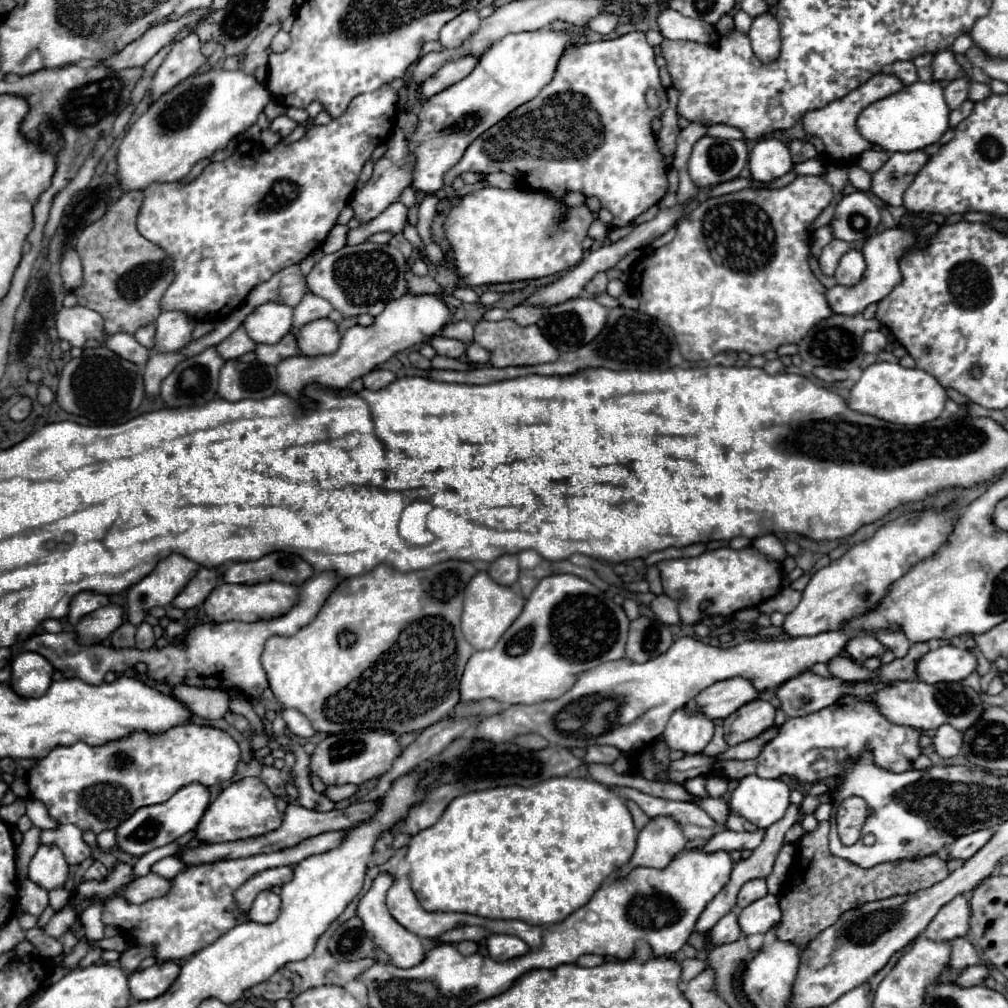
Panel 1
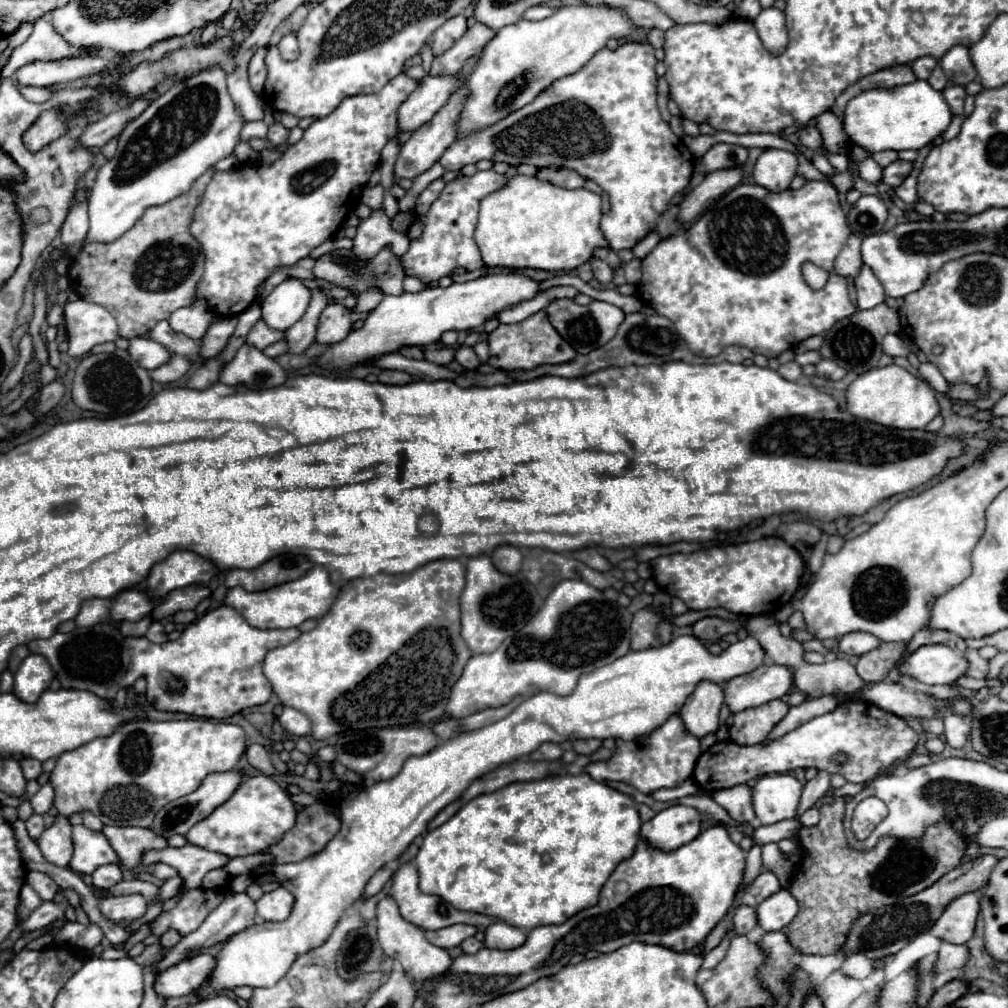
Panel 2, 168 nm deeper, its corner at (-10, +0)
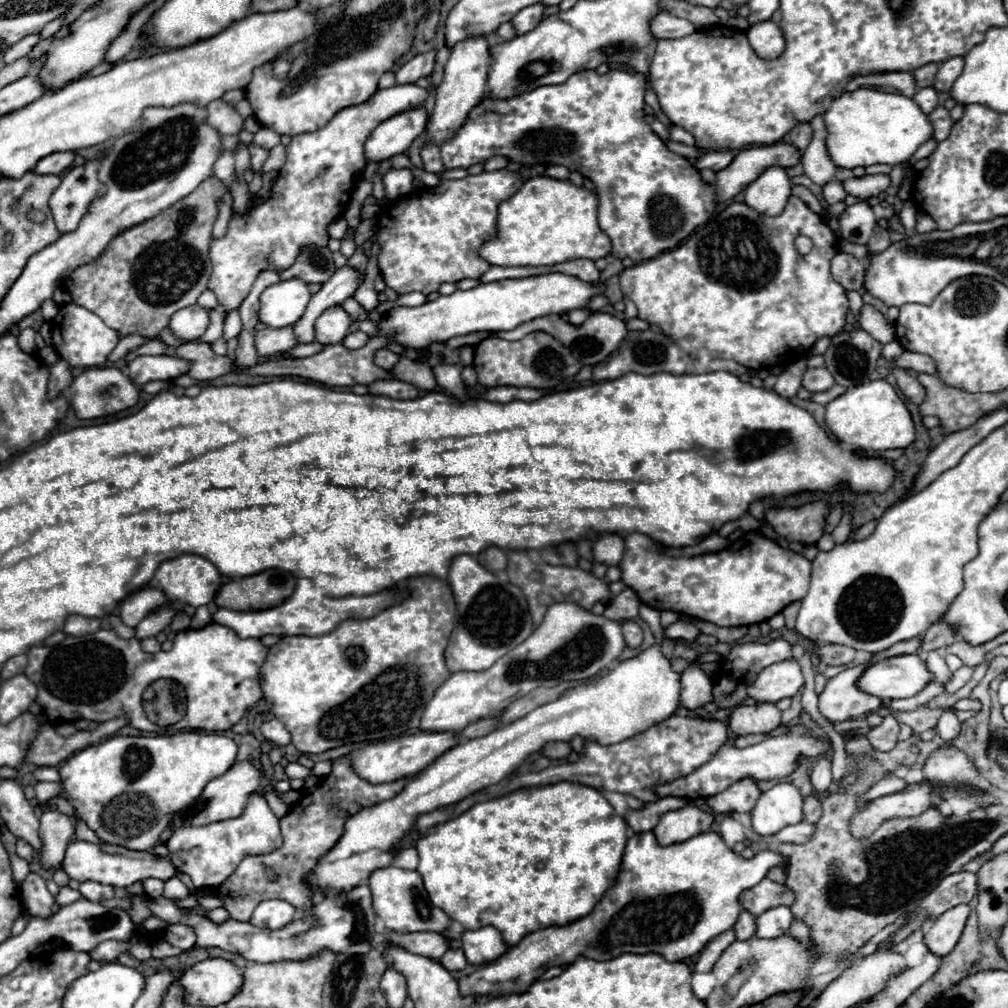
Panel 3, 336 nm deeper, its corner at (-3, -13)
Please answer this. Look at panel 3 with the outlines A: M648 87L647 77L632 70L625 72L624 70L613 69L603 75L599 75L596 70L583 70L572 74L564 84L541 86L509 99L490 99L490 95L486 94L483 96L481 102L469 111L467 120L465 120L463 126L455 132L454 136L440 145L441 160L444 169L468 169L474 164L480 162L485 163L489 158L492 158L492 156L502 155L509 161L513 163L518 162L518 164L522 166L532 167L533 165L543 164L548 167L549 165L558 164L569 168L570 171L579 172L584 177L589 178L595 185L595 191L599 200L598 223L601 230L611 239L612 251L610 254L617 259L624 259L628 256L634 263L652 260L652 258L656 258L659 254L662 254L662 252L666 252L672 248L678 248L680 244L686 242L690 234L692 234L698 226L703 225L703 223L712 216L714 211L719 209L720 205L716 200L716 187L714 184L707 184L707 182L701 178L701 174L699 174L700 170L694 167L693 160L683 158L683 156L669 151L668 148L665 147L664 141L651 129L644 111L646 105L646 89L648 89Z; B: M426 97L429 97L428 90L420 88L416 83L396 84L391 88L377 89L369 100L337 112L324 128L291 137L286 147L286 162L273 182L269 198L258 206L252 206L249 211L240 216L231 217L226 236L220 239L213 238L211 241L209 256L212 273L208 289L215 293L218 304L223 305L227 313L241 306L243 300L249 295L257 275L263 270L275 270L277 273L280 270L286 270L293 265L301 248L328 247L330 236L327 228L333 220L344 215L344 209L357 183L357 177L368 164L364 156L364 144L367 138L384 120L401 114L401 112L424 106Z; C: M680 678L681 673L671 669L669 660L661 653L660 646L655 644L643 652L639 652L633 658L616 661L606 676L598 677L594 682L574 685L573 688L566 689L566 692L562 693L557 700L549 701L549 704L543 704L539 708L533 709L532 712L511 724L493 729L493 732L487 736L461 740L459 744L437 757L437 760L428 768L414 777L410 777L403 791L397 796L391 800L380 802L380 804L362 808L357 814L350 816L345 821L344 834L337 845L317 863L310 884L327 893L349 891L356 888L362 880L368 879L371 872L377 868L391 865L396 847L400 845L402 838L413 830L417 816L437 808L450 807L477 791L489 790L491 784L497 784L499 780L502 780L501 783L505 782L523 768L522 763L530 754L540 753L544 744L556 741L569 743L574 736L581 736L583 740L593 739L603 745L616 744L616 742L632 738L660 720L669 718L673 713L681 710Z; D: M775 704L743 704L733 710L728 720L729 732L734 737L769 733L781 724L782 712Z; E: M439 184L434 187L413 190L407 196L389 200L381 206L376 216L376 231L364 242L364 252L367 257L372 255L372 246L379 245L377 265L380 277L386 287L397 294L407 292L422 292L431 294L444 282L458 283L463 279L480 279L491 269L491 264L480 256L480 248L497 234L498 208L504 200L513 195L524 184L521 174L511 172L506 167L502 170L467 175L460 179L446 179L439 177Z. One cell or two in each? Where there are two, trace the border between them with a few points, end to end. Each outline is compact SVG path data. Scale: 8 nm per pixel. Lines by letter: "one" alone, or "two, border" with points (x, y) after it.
A: one
B: one
C: one
D: one
E: one

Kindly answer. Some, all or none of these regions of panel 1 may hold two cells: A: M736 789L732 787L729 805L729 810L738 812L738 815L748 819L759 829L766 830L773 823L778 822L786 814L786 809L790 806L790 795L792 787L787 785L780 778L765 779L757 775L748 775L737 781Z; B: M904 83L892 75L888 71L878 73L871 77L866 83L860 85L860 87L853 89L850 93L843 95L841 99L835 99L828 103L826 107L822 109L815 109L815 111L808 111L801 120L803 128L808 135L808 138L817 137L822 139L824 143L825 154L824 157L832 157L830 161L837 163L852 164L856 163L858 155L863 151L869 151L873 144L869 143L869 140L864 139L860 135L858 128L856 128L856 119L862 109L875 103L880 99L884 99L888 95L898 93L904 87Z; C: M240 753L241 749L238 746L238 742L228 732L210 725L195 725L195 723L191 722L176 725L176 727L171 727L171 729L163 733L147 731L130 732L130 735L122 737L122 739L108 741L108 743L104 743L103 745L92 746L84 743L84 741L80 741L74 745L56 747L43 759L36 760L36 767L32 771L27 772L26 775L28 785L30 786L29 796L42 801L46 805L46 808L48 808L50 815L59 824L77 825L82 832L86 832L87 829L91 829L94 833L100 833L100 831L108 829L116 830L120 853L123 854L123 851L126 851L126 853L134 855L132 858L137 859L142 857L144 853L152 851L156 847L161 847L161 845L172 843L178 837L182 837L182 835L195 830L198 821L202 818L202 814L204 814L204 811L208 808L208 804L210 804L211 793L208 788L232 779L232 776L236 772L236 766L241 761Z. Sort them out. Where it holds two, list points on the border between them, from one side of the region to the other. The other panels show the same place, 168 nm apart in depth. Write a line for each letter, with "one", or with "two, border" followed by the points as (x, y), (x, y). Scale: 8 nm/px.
A: one
B: one
C: two, border (208, 787), (199, 782), (185, 784), (162, 802), (140, 806), (116, 829)

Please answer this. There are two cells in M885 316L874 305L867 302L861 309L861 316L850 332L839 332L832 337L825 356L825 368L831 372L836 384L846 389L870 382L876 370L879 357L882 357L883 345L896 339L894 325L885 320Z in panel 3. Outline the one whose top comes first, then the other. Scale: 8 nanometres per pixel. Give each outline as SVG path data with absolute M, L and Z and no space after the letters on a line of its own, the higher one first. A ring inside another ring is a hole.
M867 302L861 309L861 316L856 326L868 332L876 342L884 345L896 339L894 325L885 319L885 316L874 305Z
M855 326L850 332L839 332L832 337L831 344L825 356L825 368L831 372L836 384L840 384L846 389L870 382L876 370L879 357L882 357L883 345L876 342L868 332Z

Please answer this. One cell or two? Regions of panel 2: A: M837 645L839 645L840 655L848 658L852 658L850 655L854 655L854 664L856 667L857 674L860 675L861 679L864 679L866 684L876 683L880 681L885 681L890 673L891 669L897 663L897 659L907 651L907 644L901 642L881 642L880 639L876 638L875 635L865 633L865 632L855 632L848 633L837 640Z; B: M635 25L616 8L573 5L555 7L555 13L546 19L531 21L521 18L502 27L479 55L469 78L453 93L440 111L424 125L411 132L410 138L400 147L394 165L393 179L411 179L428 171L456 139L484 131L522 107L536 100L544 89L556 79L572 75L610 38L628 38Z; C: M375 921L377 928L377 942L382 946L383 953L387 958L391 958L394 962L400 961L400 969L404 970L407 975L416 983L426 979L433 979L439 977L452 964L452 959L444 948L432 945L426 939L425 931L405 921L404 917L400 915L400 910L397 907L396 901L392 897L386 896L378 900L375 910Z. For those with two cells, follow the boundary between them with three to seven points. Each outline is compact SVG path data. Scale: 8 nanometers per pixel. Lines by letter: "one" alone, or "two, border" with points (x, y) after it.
A: two, border (881, 642), (872, 650), (865, 652), (855, 659)
B: two, border (465, 84), (466, 96), (455, 120), (455, 135), (457, 137)
C: one

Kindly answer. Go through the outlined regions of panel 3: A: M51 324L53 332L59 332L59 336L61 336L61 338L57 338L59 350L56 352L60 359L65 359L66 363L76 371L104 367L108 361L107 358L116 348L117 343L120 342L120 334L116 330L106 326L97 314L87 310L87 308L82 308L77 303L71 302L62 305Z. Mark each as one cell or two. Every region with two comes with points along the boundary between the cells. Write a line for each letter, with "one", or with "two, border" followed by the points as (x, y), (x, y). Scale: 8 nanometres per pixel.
A: one

